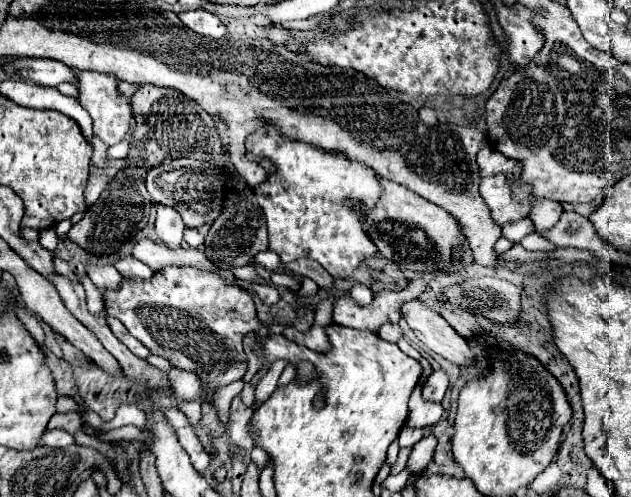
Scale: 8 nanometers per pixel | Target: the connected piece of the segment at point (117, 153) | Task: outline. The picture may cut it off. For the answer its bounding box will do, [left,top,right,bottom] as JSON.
[106,137,128,159]

